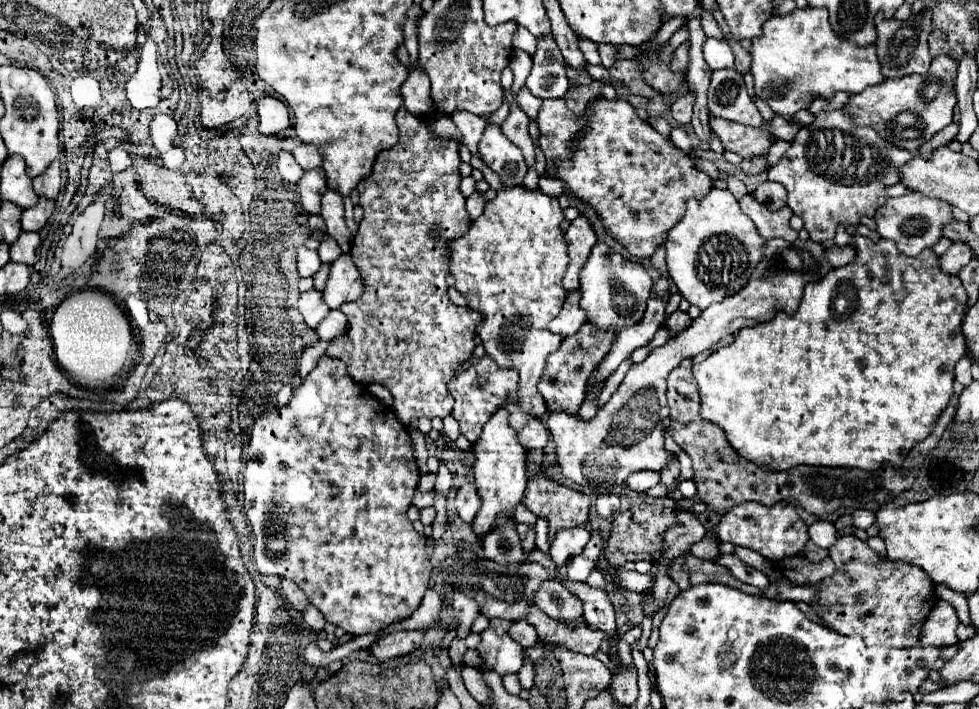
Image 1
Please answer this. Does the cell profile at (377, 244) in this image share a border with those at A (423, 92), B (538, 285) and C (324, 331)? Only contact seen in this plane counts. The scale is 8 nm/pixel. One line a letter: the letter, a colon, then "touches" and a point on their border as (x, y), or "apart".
A: touches (415, 113)
B: touches (451, 240)
C: touches (347, 324)

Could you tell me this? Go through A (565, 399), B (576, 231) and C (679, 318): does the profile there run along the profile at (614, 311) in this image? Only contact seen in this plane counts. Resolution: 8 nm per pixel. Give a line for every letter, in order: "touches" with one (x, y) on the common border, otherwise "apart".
A: touches (601, 328)
B: touches (584, 265)
C: apart

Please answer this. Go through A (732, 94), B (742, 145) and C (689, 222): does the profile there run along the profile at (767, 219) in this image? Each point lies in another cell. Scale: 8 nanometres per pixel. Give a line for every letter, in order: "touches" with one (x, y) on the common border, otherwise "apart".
A: apart
B: apart
C: touches (751, 219)

